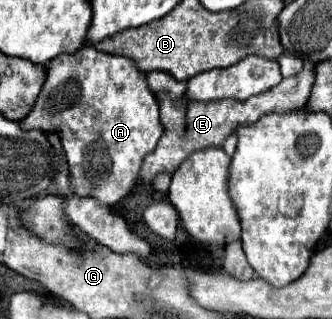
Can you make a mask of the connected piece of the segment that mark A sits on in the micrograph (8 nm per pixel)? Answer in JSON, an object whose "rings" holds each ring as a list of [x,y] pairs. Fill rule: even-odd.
{"rings":[[[84,45],[76,53],[60,55],[48,63],[46,83],[42,85],[34,111],[30,111],[26,119],[20,119],[20,123],[26,129],[56,133],[66,151],[74,193],[80,197],[94,197],[104,205],[114,205],[132,191],[144,155],[156,147],[162,135],[158,103],[144,81],[144,73],[134,67],[132,59],[100,53],[92,45]]]}

